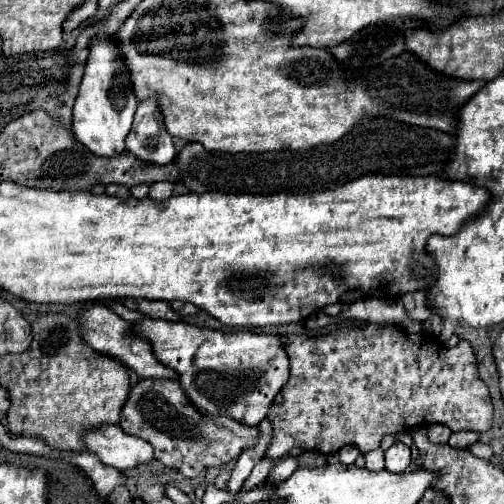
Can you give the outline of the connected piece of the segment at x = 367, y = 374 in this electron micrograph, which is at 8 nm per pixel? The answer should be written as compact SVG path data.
M367 324L363 328L337 328L323 336L307 338L305 334L285 334L279 338L291 362L289 382L283 386L283 404L273 404L269 418L273 420L273 442L265 452L267 458L281 458L293 448L335 454L345 444L357 444L359 450L371 452L379 448L385 434L405 432L413 426L445 424L451 430L487 432L493 426L493 406L489 390L477 372L477 358L467 340L455 348L437 344L423 334L407 334L395 330L393 324Z

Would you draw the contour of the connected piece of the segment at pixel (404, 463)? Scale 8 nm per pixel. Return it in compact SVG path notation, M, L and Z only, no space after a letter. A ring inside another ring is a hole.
M395 442L387 452L385 452L385 466L389 472L403 472L411 464L411 450L403 442Z

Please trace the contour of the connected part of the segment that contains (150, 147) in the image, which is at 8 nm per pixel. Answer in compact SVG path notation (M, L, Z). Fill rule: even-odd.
M141 102L133 128L127 136L127 150L137 158L153 164L169 164L175 156L175 144L165 126L161 126L161 114L157 102Z

